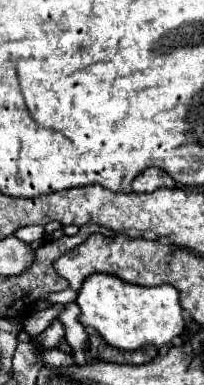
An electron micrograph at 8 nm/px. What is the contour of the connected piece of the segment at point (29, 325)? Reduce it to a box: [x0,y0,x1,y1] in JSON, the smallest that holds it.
[23,306,63,338]

